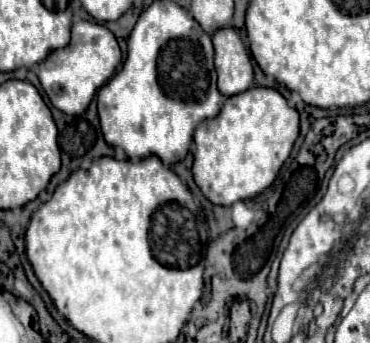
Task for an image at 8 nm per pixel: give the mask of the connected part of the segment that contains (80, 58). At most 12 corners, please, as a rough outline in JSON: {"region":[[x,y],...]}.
{"region":[[76,21],[38,65],[56,109],[80,115],[116,73],[114,33]]}

